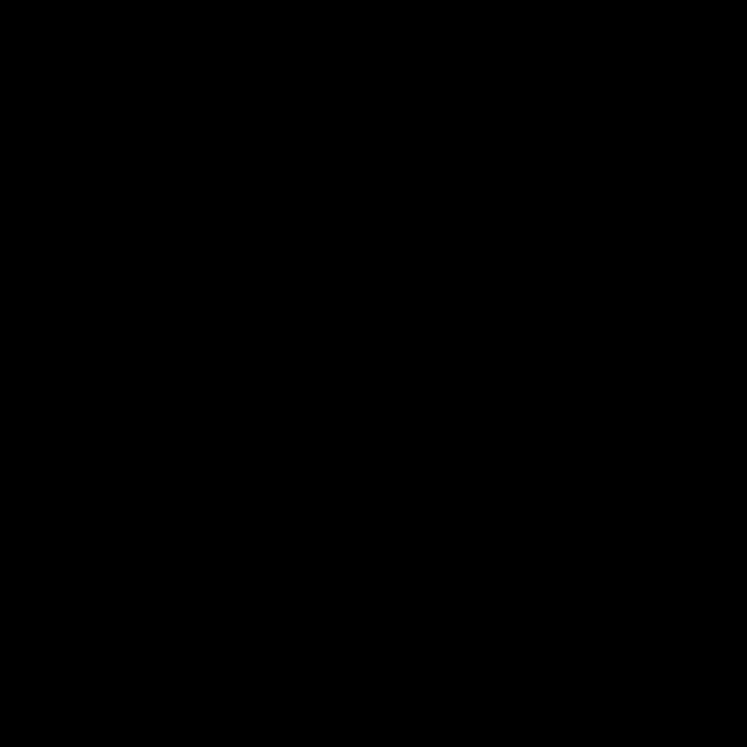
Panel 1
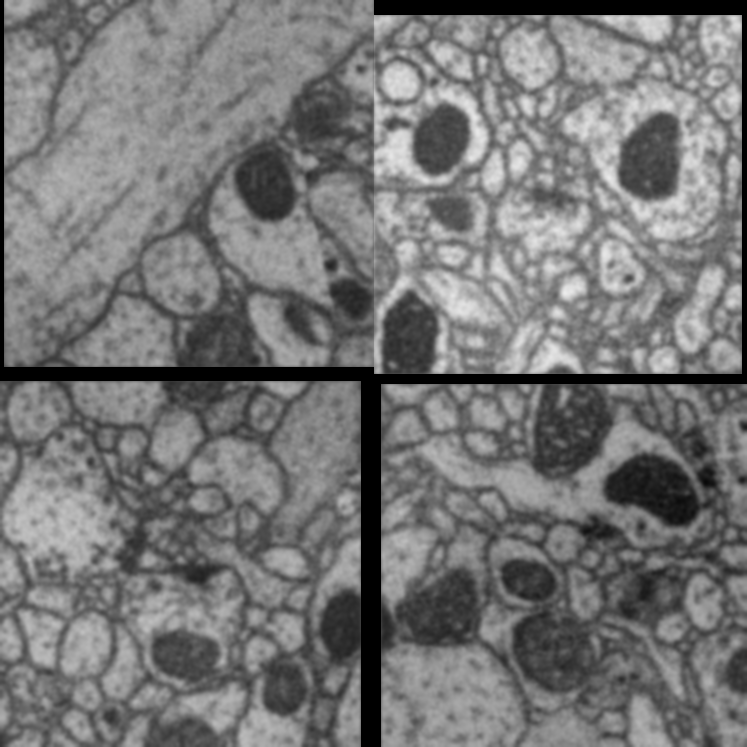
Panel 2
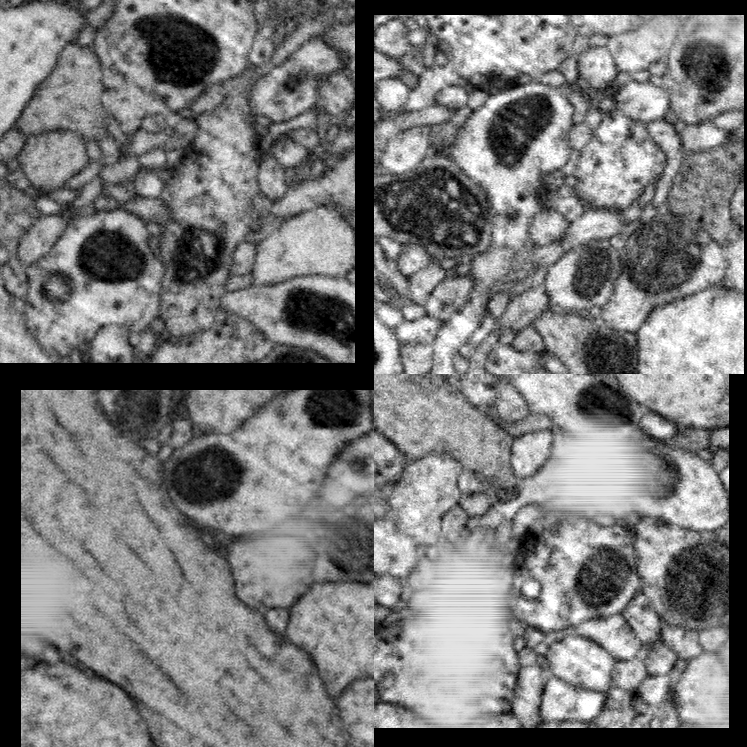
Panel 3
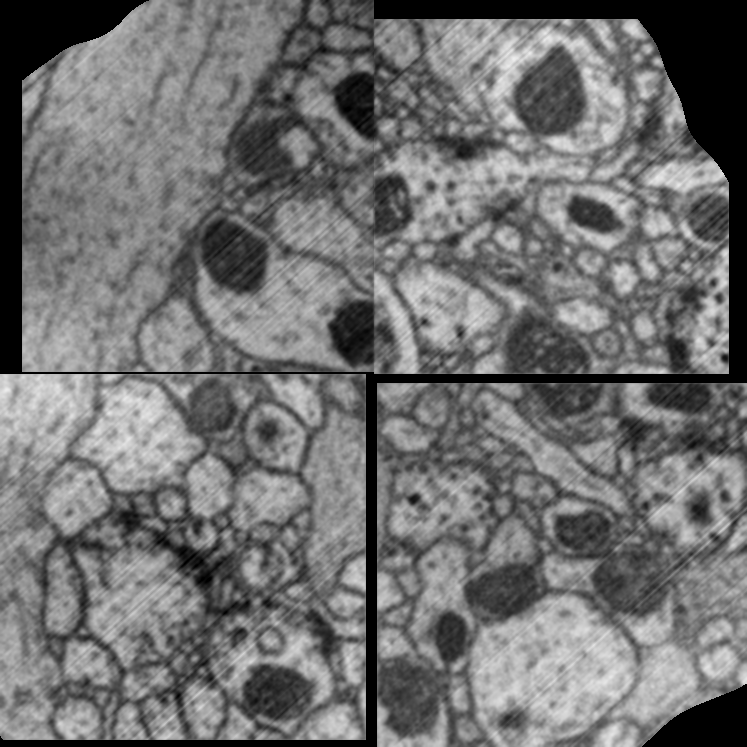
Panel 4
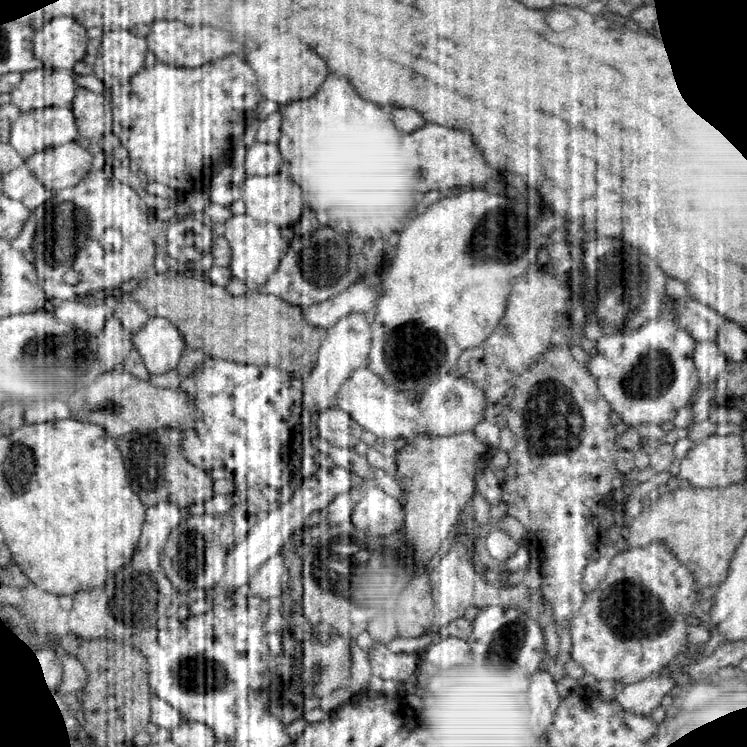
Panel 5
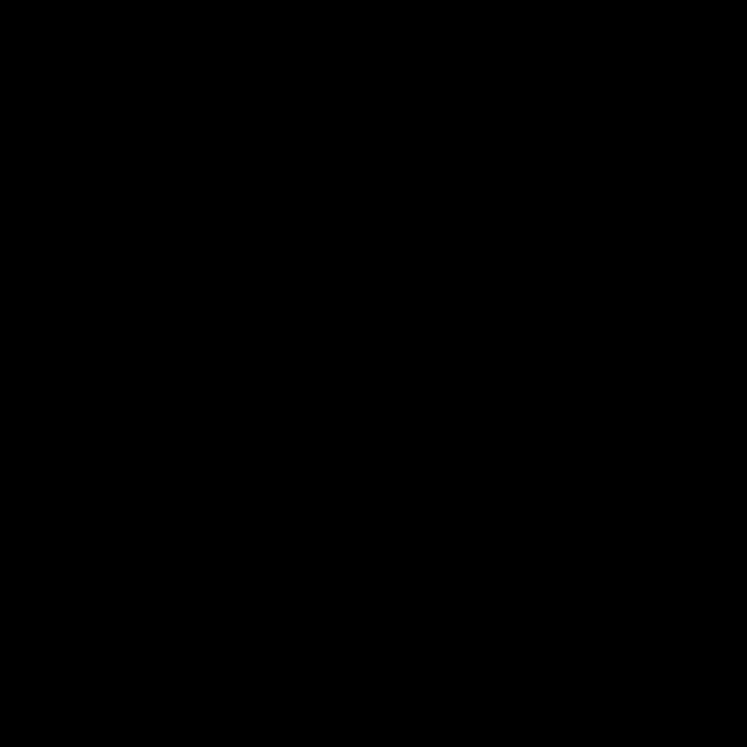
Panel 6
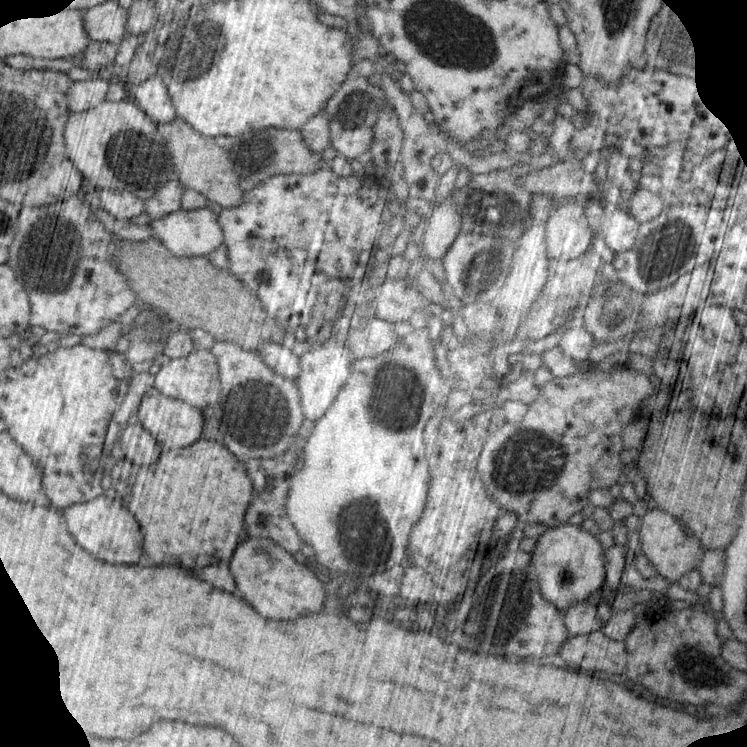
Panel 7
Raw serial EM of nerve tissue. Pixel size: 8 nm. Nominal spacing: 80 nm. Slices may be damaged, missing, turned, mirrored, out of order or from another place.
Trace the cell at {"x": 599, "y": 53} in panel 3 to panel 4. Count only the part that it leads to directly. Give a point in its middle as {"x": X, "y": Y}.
{"x": 693, "y": 498}

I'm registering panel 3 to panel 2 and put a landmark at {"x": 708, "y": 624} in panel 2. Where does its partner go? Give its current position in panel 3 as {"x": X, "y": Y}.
{"x": 655, "y": 99}

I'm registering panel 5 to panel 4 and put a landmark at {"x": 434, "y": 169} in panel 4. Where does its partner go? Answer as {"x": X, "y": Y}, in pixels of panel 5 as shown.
{"x": 583, "y": 484}

